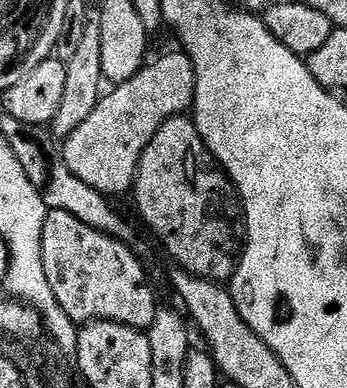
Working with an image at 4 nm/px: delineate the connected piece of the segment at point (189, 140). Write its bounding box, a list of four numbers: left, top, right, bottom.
[132,115,247,282]

